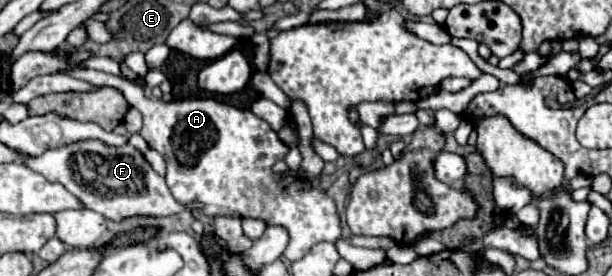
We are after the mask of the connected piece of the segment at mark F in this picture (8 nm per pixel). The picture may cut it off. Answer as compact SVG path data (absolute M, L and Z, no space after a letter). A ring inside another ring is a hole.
M78 141L62 149L50 149L38 159L26 157L24 163L30 169L42 173L48 181L58 181L60 185L64 185L70 193L74 193L74 197L78 197L78 201L82 201L86 209L102 213L106 219L112 221L120 221L132 215L164 217L182 213L184 209L198 209L198 201L194 201L194 205L178 205L164 177L160 177L130 145L108 149L100 141ZM72 165L90 165L90 169L98 171L98 179L80 179L76 171L72 171Z

